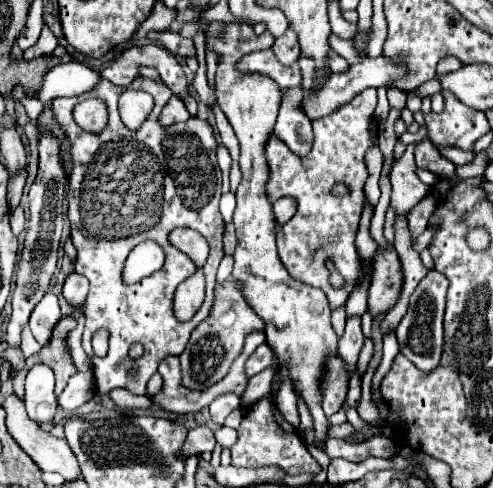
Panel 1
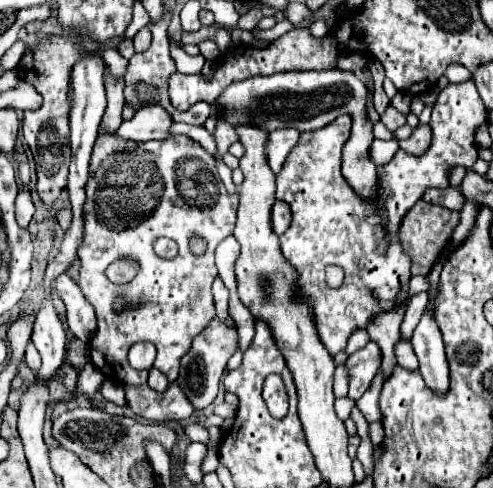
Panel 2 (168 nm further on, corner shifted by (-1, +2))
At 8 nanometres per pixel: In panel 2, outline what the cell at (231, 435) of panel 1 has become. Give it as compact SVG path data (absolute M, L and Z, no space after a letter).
M190 424L184 428L184 434L192 440L192 442L206 442L208 440L208 432L206 428L198 426L198 424Z

